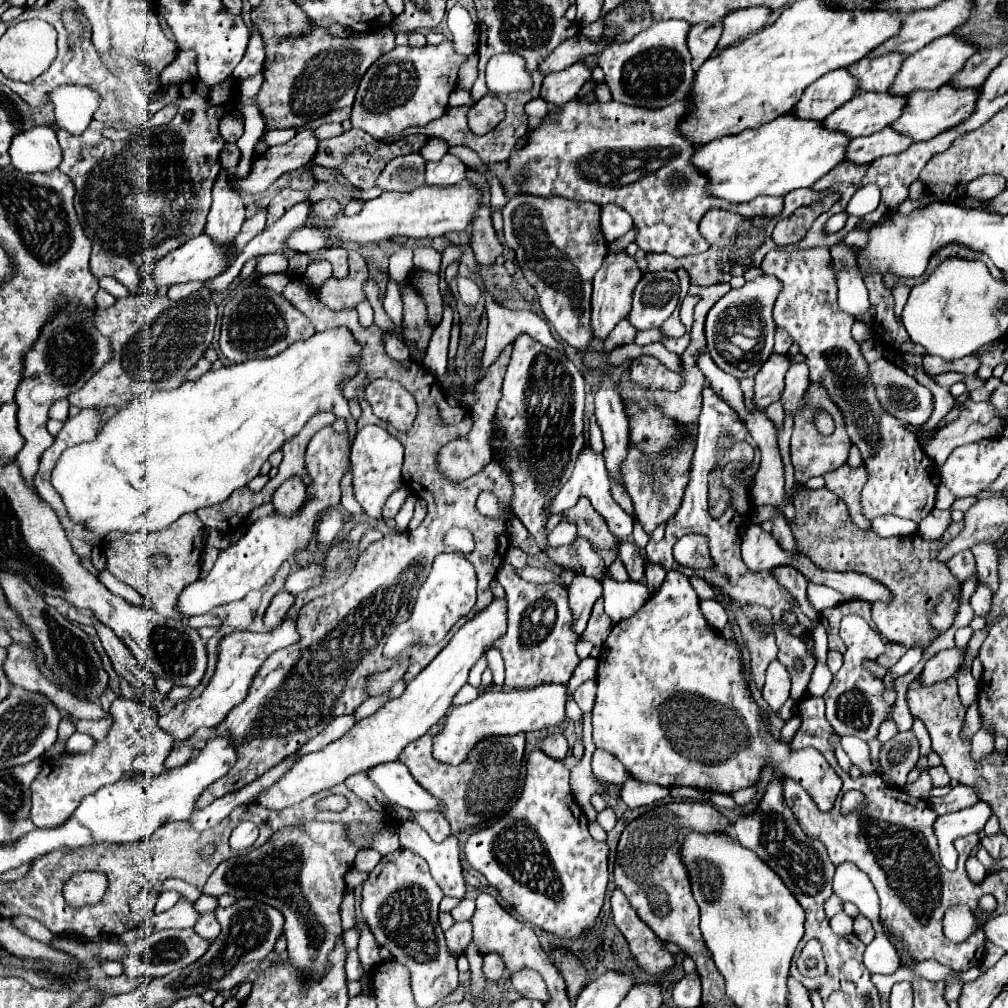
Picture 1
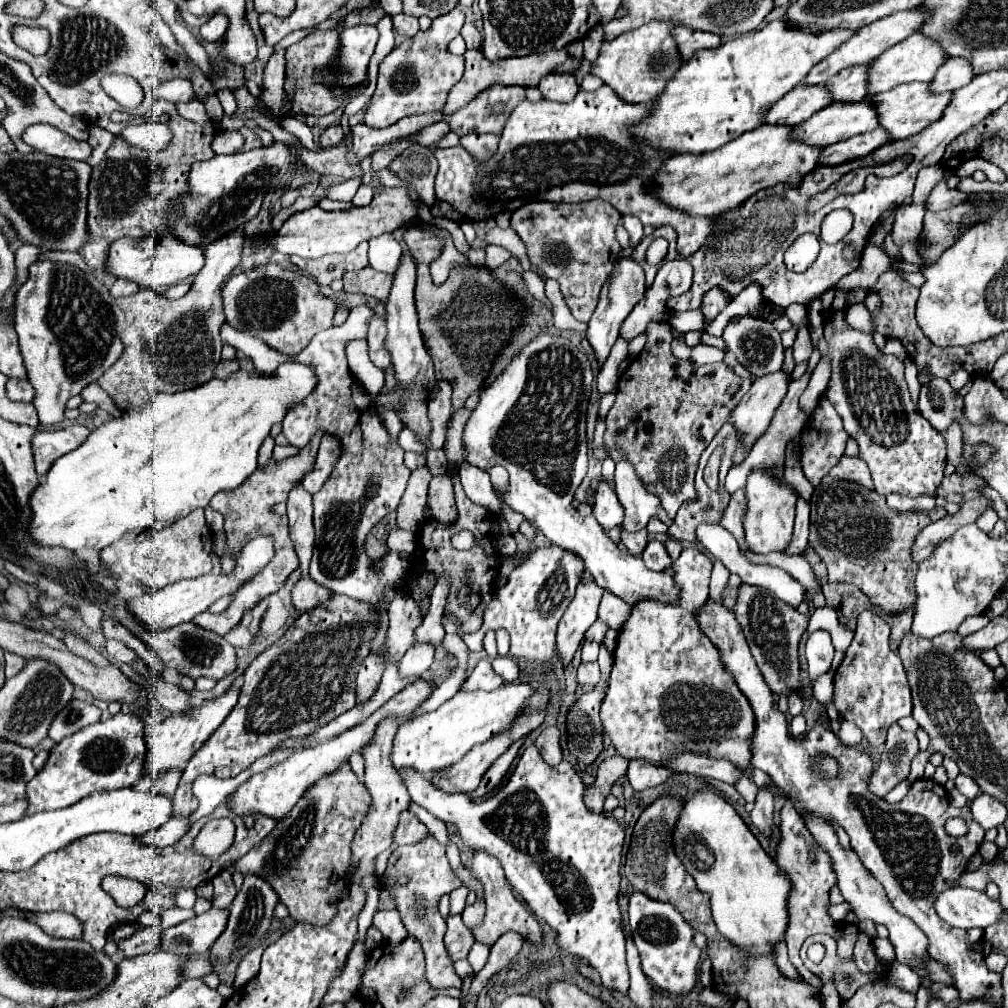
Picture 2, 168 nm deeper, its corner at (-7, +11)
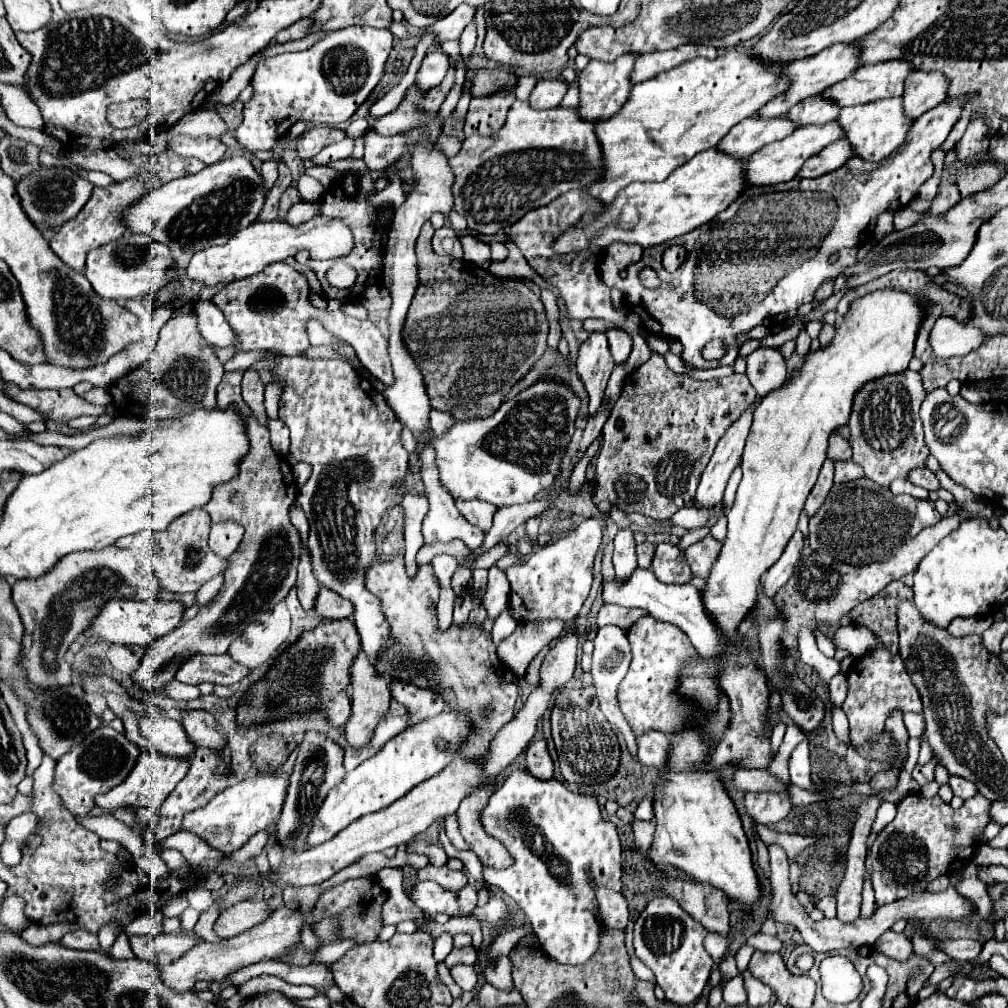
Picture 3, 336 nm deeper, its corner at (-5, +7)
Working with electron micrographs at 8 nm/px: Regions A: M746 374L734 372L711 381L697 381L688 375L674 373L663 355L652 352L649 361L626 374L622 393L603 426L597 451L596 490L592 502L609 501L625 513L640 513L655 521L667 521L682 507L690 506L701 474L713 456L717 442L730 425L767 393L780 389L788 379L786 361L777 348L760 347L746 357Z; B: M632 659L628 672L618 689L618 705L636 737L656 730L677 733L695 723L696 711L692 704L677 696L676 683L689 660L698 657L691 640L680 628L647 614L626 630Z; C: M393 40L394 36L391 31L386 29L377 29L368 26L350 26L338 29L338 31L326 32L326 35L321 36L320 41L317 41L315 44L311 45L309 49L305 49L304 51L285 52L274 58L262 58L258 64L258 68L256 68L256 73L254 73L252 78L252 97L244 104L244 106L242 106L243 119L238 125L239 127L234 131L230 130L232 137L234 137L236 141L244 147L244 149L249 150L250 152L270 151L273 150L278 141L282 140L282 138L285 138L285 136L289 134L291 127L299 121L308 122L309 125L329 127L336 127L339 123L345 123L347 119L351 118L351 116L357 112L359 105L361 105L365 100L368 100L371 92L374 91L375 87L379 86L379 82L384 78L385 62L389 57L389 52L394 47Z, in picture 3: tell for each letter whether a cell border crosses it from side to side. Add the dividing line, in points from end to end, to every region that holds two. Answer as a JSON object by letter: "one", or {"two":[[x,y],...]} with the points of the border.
{"A":{"two":[[746,374],[753,387],[758,399]]},"B":"one","C":"one"}

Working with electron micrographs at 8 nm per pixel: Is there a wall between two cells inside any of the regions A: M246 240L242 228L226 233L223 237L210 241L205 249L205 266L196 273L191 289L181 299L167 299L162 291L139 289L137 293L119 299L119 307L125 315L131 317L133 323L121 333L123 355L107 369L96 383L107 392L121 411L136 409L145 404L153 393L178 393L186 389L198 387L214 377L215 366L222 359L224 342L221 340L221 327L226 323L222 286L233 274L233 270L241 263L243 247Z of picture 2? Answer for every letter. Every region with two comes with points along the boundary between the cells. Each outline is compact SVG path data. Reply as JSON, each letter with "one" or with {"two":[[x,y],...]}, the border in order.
{"A":"one"}

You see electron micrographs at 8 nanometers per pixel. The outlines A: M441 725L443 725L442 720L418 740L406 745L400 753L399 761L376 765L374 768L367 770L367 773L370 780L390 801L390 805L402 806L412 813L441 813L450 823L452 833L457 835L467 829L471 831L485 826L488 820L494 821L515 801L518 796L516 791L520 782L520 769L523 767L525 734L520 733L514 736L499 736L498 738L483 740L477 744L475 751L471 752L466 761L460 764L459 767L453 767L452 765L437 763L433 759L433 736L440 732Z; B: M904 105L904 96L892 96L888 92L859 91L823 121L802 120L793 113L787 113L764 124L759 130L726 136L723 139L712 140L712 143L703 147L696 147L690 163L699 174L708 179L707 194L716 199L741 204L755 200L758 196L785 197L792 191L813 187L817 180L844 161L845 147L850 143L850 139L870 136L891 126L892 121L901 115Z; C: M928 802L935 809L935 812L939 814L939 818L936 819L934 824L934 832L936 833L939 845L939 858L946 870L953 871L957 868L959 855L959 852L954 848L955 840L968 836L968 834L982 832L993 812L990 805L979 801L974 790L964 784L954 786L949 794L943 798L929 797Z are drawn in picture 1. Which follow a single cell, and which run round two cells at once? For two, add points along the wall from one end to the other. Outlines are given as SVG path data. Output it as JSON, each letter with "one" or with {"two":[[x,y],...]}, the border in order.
{"A":{"two":[[398,761],[407,768],[410,774],[427,791],[444,805],[442,813]]},"B":{"two":[[821,121],[826,130],[844,134],[849,139]]},"C":{"two":[[979,801],[970,807],[939,815]]}}

